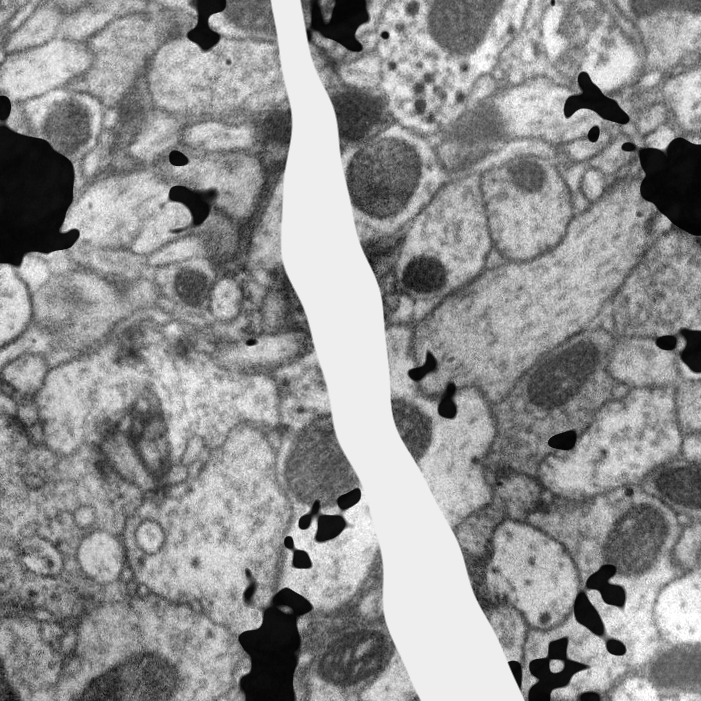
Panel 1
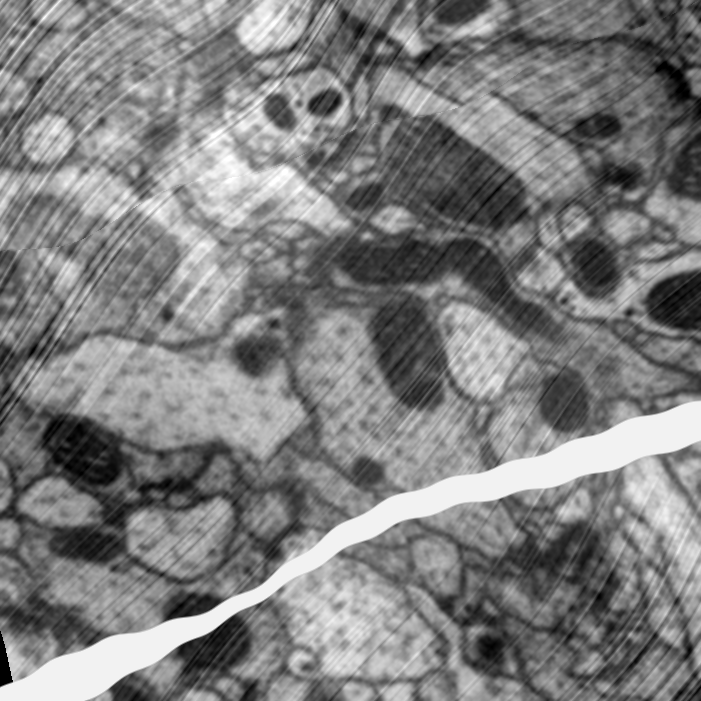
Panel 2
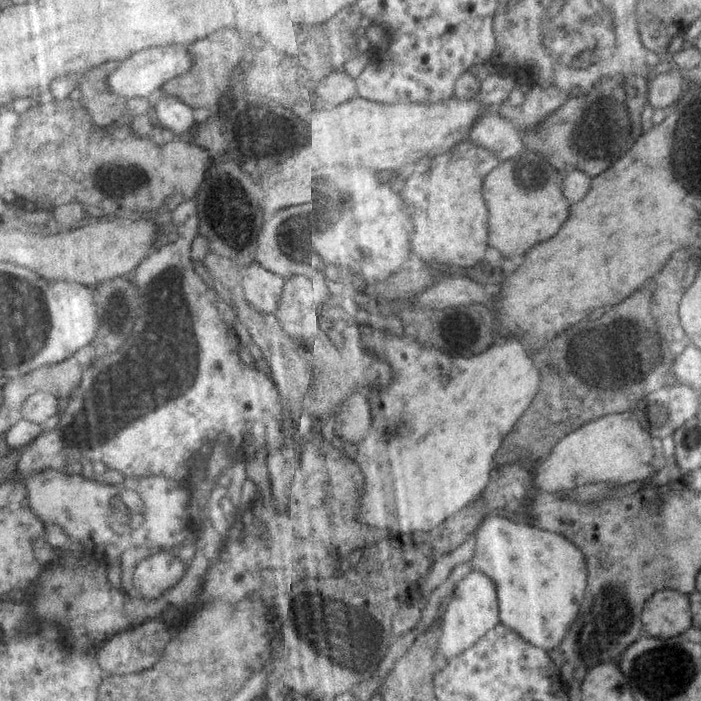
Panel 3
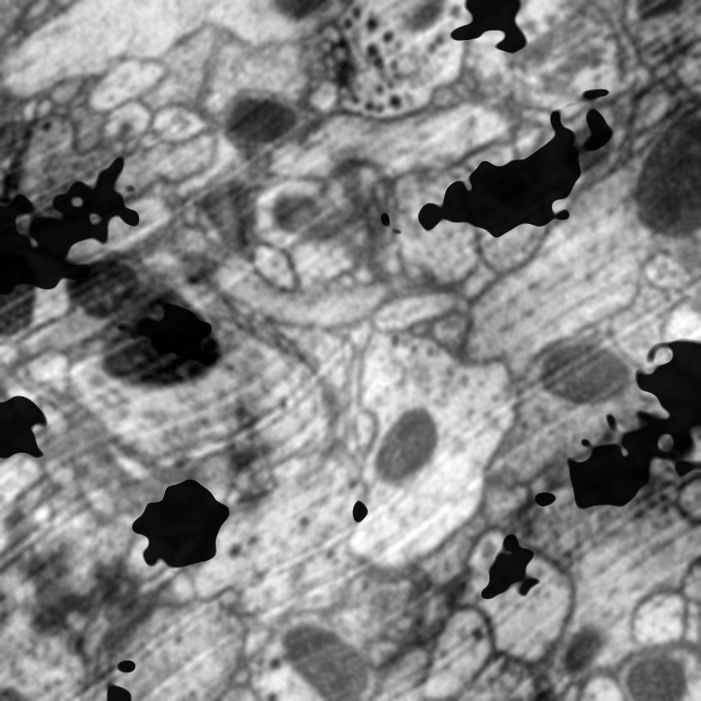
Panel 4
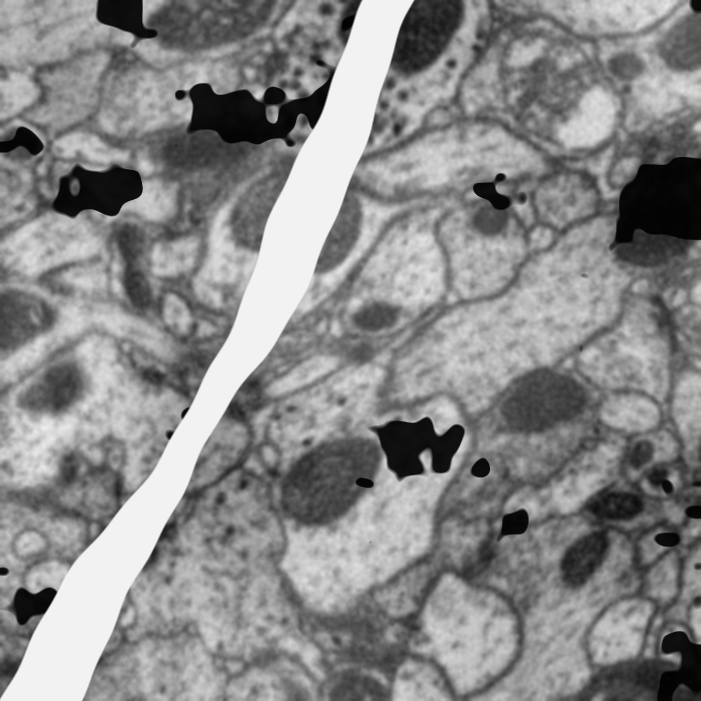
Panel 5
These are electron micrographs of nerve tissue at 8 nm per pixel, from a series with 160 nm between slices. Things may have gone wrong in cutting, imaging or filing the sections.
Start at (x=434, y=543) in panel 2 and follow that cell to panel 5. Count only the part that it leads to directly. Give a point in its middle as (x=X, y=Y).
(x=630, y=414)

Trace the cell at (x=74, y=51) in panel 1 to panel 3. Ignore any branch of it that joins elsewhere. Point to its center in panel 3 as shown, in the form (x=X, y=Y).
(x=140, y=76)

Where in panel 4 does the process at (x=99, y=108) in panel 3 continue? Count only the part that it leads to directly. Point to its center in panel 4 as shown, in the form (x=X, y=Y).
(x=90, y=124)

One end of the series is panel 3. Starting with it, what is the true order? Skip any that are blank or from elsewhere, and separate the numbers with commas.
3, 4, 5, 1, 2

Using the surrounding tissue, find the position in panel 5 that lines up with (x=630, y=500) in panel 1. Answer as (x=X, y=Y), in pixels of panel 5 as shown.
(x=575, y=528)

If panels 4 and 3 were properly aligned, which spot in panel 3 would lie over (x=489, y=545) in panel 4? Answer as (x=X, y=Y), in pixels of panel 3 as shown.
(x=490, y=524)

